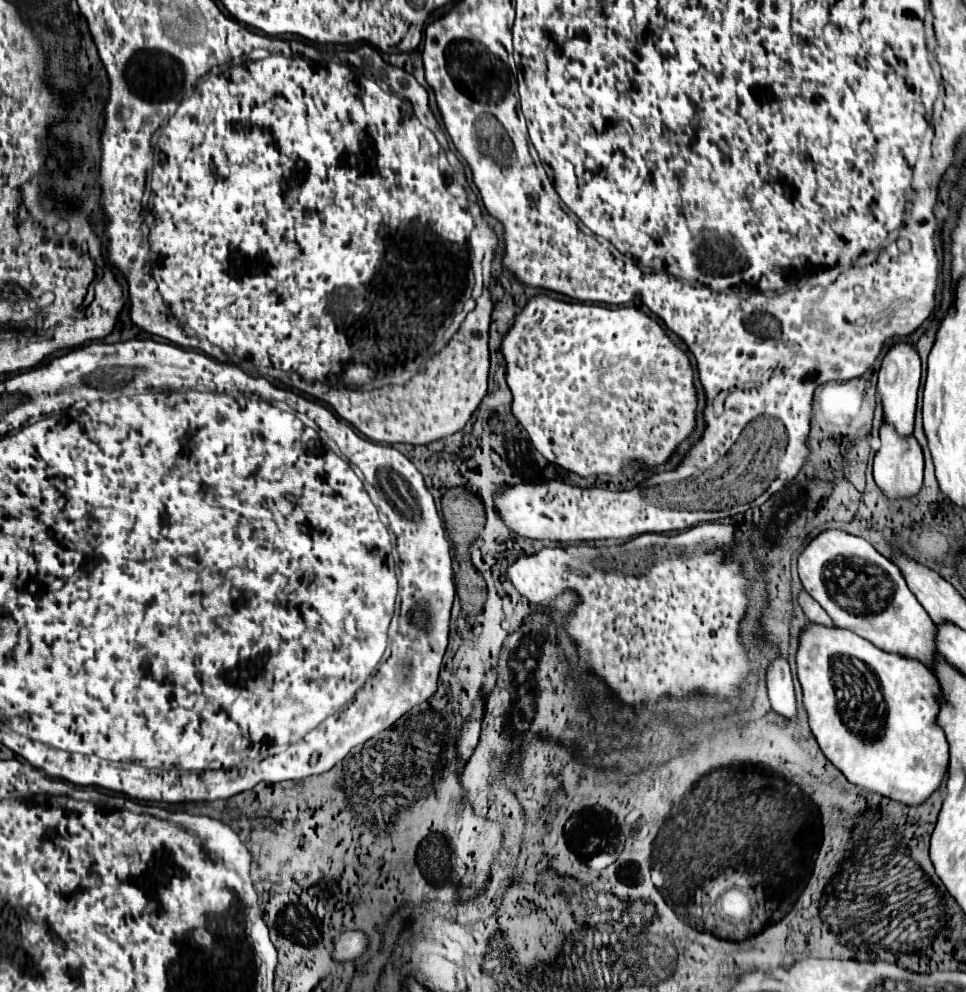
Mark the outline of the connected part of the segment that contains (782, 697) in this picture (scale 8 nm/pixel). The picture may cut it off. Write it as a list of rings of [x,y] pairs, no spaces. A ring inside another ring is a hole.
[[[777,657],[769,663],[765,683],[767,683],[767,695],[769,695],[769,701],[771,701],[771,707],[779,715],[793,719],[797,715],[795,691],[793,691],[789,663],[783,657]]]

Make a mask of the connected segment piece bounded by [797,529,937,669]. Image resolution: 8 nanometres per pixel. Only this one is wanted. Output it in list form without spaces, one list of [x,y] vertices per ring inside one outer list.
[[[841,529],[819,533],[797,559],[803,589],[827,611],[837,627],[851,629],[883,651],[913,657],[931,669],[935,623],[909,591],[901,571],[865,539]]]

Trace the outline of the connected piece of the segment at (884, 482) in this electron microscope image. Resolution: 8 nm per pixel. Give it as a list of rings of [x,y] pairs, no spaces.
[[[883,421],[879,437],[881,437],[881,449],[875,453],[875,463],[873,463],[873,475],[877,485],[885,491],[889,499],[917,495],[923,481],[923,451],[919,441],[915,439],[915,435],[911,435],[911,441],[903,441],[903,437],[899,437],[899,433],[891,429],[891,425],[883,425]]]

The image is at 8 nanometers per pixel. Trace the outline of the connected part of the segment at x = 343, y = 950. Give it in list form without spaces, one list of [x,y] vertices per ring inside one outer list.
[[[343,931],[339,937],[333,941],[333,951],[331,957],[335,961],[347,961],[347,959],[357,959],[363,955],[367,947],[367,937],[361,931]]]

